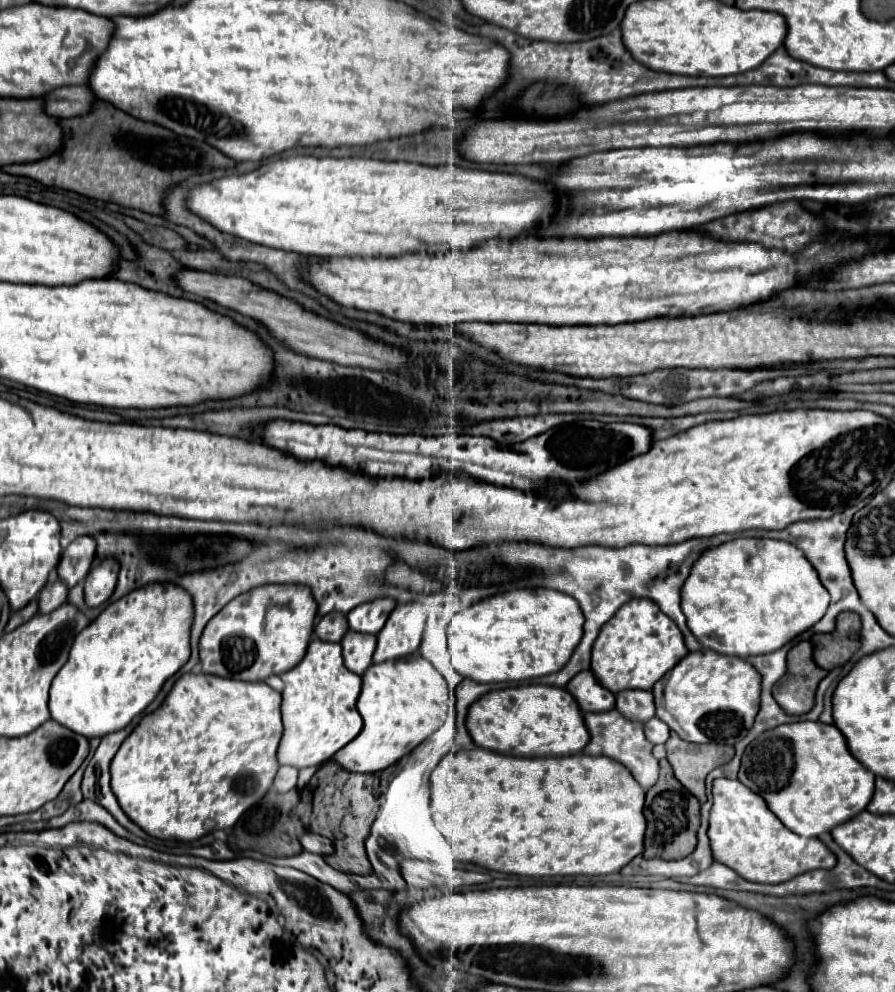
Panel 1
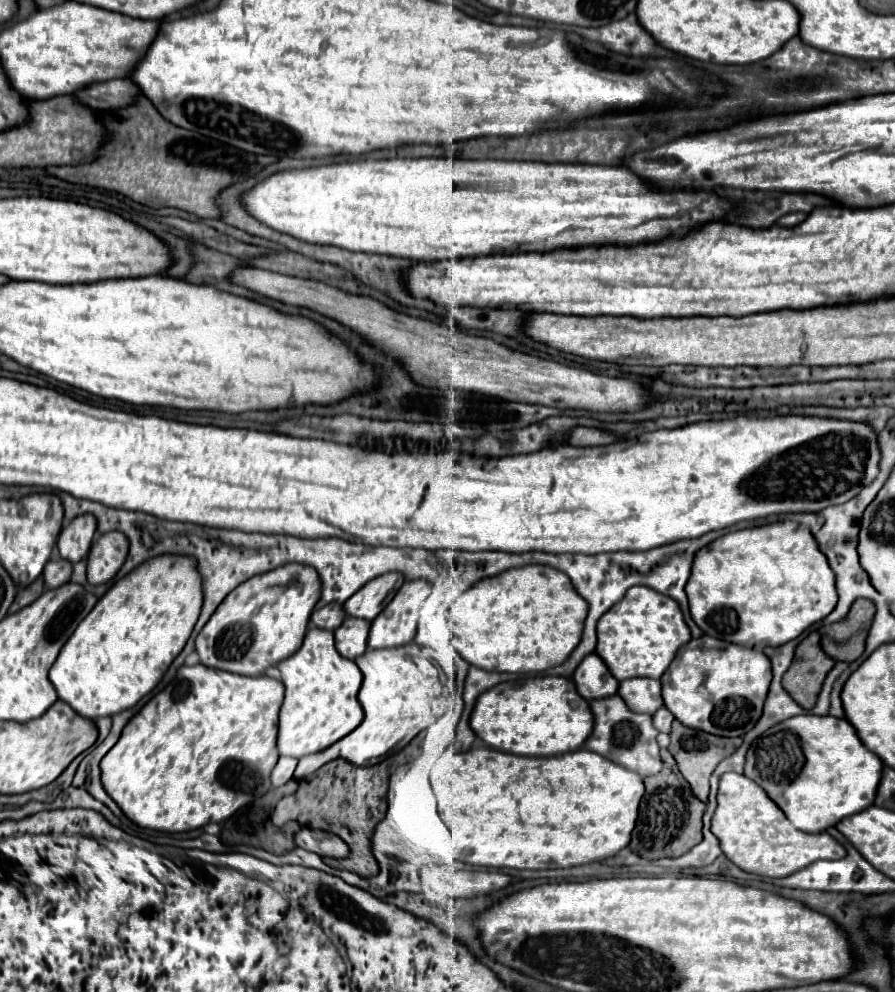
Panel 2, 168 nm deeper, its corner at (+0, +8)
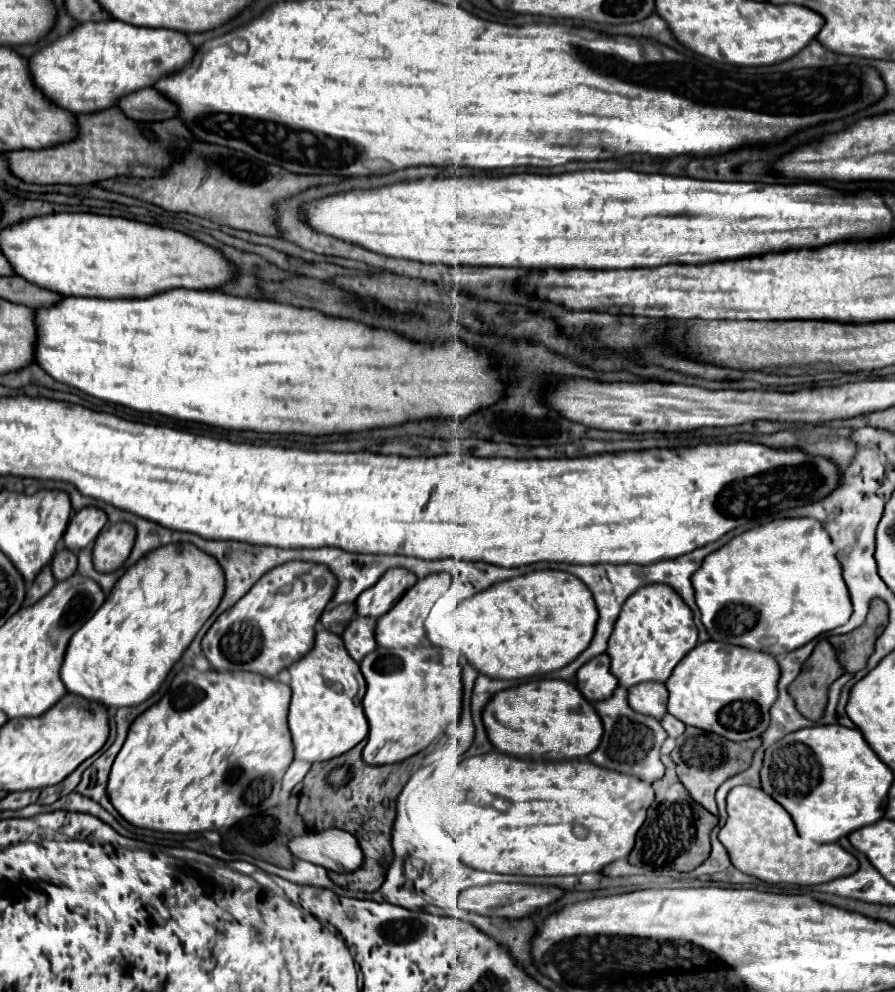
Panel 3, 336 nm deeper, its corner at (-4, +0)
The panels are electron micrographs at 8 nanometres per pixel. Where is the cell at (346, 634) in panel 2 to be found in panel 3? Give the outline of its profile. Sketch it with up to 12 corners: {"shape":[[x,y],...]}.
{"shape":[[356,616],[342,634],[356,662],[376,648],[376,618]]}

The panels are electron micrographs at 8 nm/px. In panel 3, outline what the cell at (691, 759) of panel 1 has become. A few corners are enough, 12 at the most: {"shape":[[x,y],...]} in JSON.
{"shape":[[686,726],[670,756],[680,782],[718,816],[718,786],[748,768],[760,738]]}

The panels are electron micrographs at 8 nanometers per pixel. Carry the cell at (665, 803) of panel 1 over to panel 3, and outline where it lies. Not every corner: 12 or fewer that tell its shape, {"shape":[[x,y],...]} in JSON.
{"shape":[[666,774],[630,864],[690,872],[710,854],[718,818]]}

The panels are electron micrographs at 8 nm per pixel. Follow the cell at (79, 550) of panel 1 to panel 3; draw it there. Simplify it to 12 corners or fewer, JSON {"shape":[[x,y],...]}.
{"shape":[[96,506],[78,510],[64,534],[66,548],[90,546],[108,522]]}

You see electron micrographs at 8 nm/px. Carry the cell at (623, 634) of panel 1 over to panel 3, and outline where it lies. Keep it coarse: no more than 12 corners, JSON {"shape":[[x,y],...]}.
{"shape":[[668,584],[622,606],[608,640],[624,688],[666,682],[696,646]]}

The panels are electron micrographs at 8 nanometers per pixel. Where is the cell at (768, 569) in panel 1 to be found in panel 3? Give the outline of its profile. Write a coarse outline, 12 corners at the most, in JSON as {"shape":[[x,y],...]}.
{"shape":[[822,522],[734,536],[692,576],[712,640],[772,656],[852,616]]}

